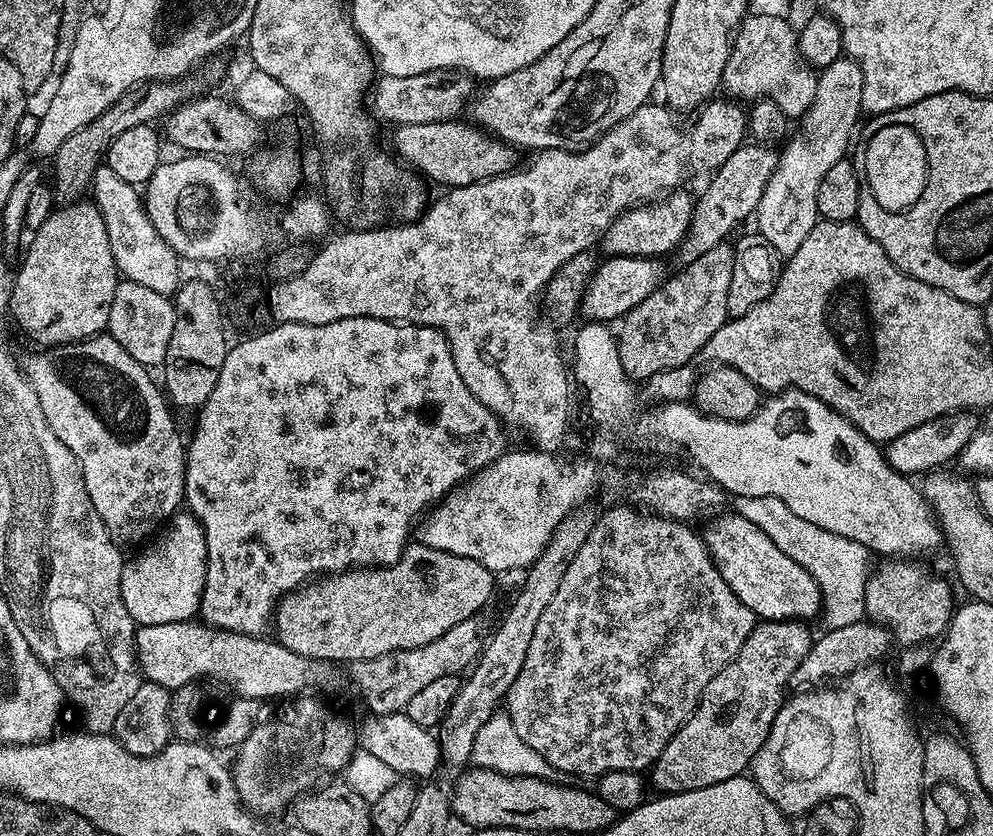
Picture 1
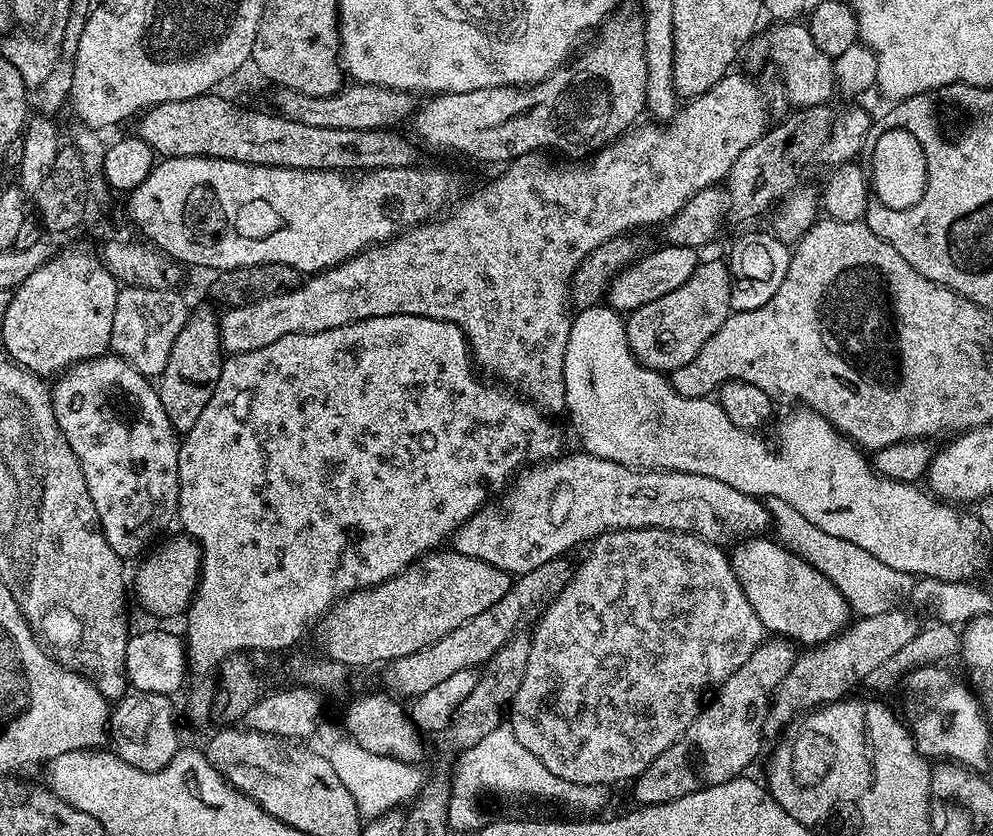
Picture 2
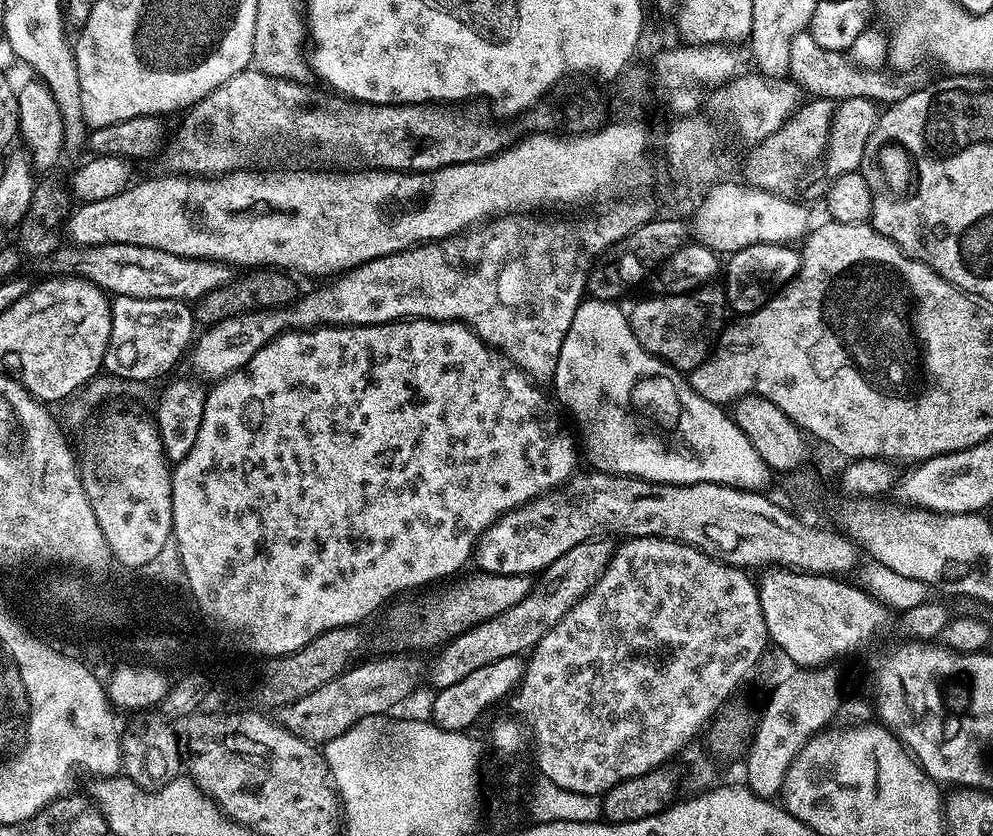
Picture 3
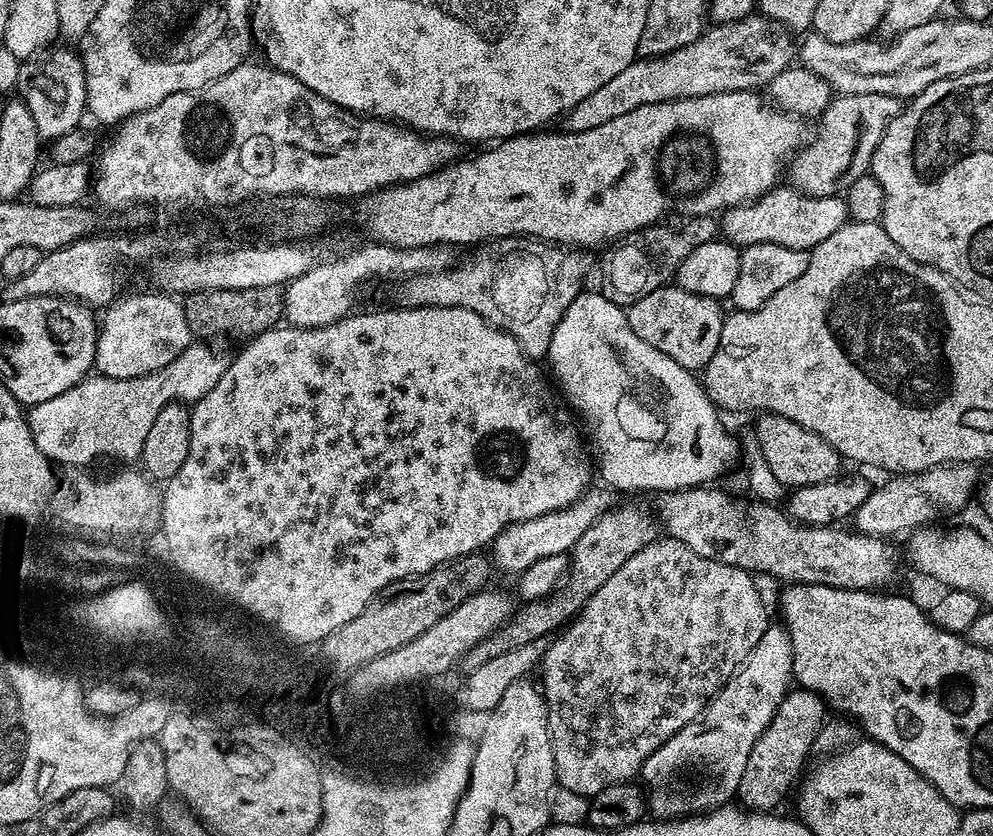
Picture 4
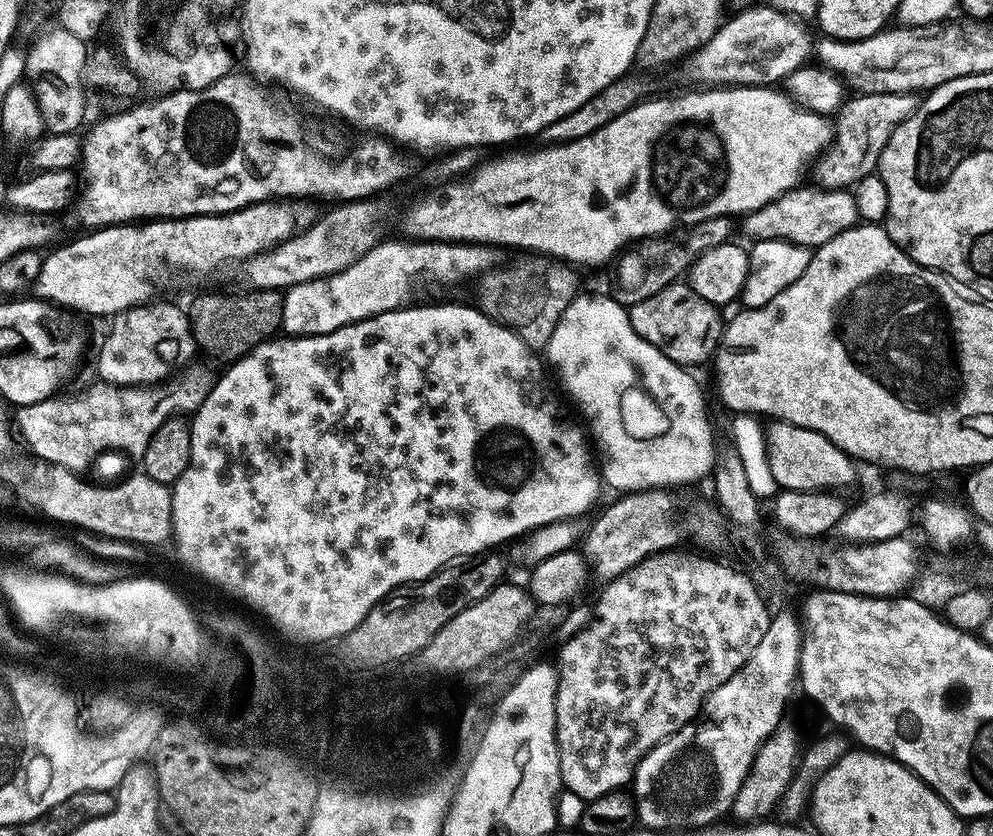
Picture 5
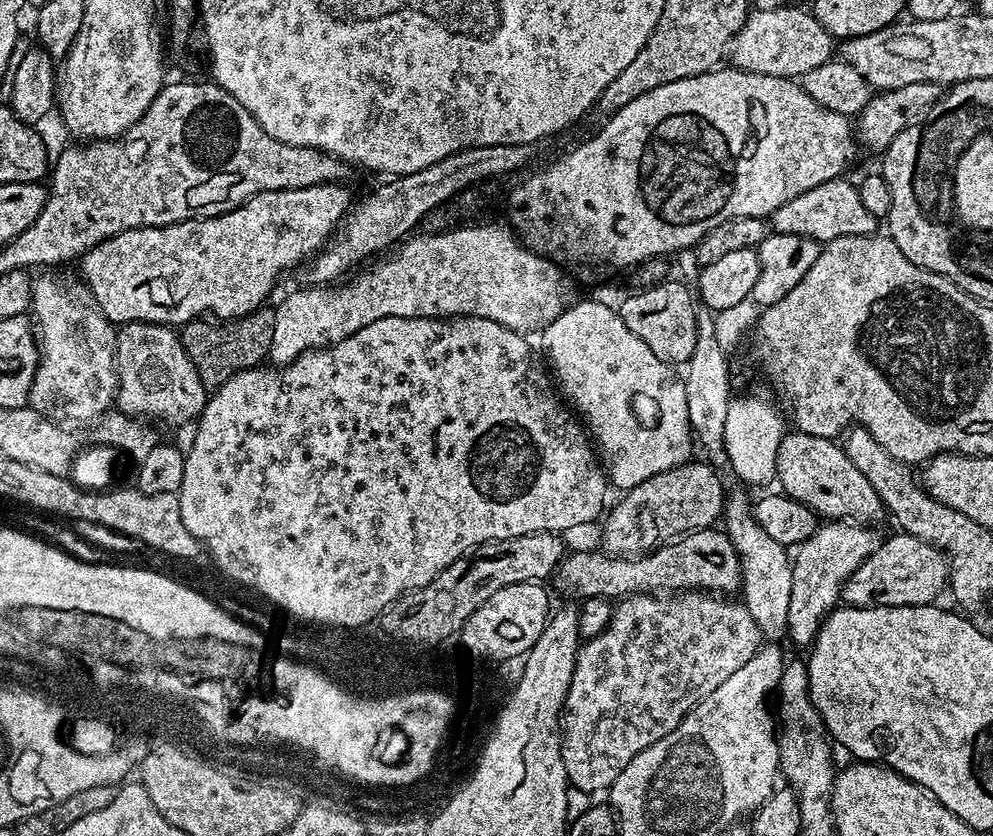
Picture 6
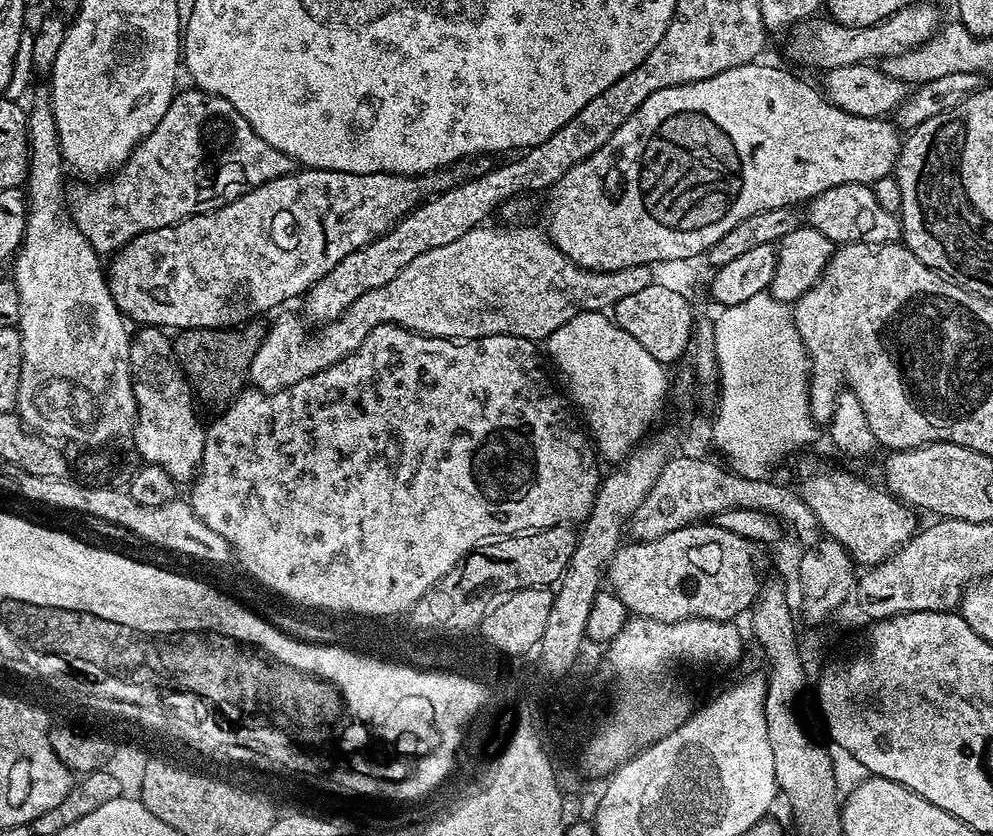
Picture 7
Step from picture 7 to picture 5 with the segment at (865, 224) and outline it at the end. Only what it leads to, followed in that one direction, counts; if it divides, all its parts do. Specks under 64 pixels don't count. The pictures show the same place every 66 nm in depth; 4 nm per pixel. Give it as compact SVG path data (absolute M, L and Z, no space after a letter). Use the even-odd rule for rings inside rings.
M801 186L774 198L766 206L747 213L742 220L742 230L757 240L789 240L810 249L821 248L830 238L842 234L842 230L855 228L860 215L851 191L842 188Z

